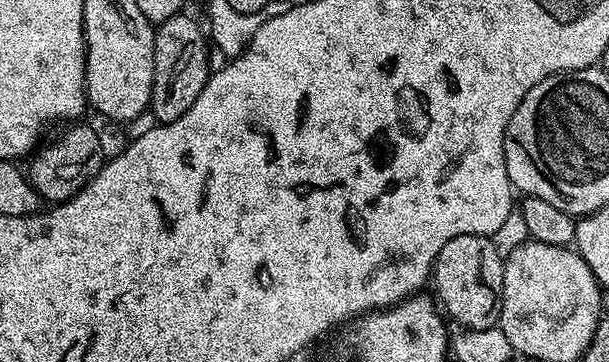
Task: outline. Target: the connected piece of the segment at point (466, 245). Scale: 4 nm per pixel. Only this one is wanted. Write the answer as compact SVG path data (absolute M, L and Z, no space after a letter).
M474 234L450 238L436 256L430 276L434 284L436 280L435 299L453 325L470 330L486 330L499 325L504 256L497 250L492 238Z

